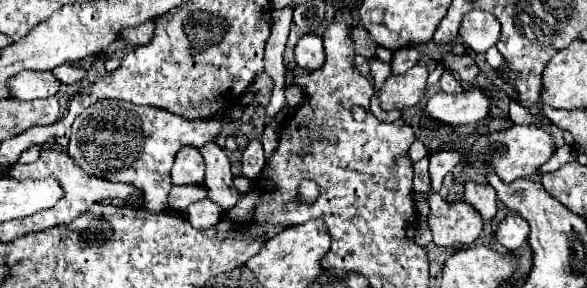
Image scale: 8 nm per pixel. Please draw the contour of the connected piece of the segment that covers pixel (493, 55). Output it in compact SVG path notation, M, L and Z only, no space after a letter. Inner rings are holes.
M492 47L490 51L486 51L486 61L488 61L488 65L494 67L494 69L506 67L506 61L504 61L504 57L500 55L500 51L498 51L496 47Z

